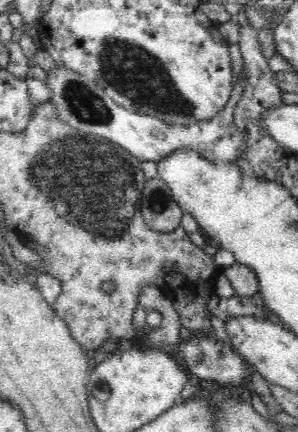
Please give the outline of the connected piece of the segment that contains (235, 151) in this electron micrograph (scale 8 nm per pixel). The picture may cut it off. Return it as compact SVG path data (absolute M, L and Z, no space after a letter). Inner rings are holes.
M55 65L46 73L47 77L44 81L50 93L49 102L55 106L57 118L63 124L87 135L104 137L123 147L142 162L157 162L161 157L181 147L190 147L211 161L235 161L243 151L245 142L234 122L234 109L243 93L239 93L236 87L232 89L231 99L219 115L207 121L183 126L167 124L149 115L127 110L107 96L105 90L92 79L66 67Z

